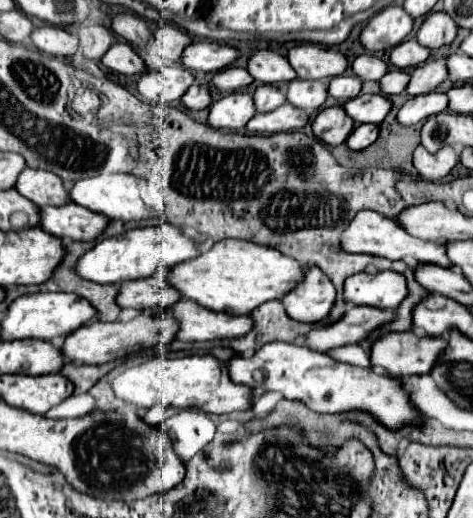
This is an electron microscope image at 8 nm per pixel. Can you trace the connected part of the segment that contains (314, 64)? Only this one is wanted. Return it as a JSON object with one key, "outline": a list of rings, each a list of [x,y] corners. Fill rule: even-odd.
{"outline":[[[300,44],[288,50],[288,62],[296,70],[298,78],[318,80],[342,74],[348,66],[346,58],[340,52],[318,48],[314,44]]]}

